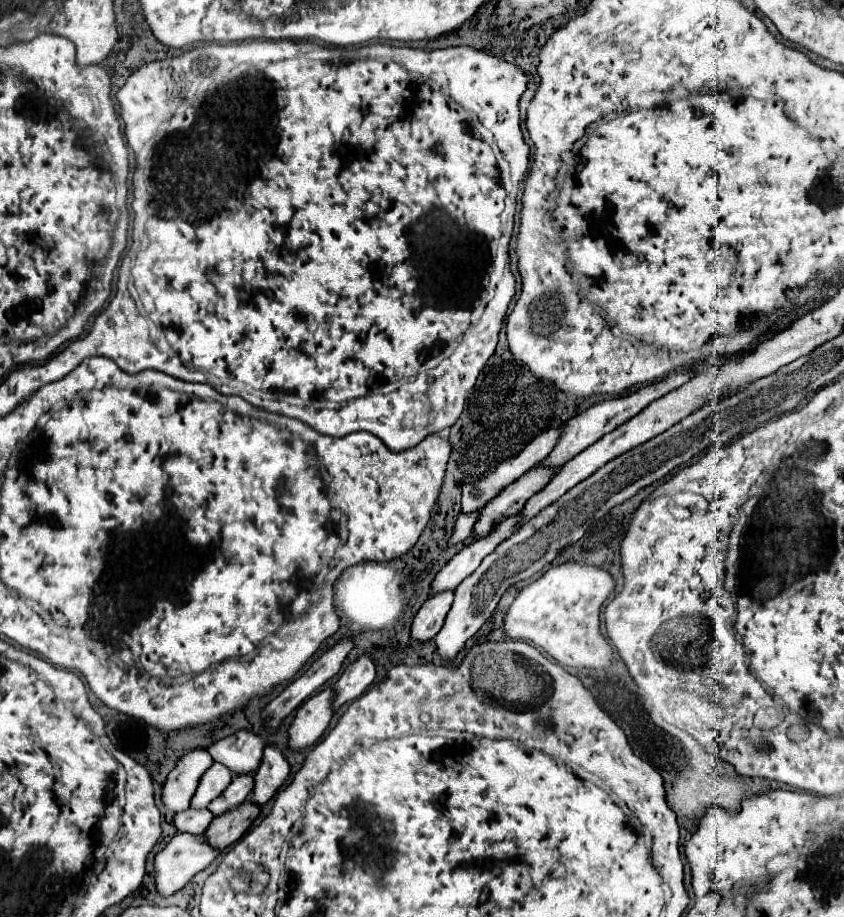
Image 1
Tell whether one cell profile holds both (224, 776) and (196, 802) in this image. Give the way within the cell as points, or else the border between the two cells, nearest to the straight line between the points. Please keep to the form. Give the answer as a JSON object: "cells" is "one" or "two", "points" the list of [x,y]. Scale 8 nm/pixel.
{"cells":"one","points":[[206,785]]}

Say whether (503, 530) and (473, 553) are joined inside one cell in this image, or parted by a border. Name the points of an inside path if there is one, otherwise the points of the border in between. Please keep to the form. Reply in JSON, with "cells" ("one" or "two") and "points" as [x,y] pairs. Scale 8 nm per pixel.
{"cells":"one","points":[[488,544]]}

